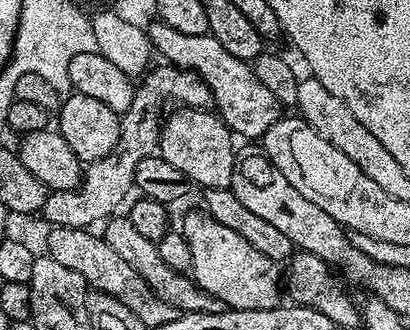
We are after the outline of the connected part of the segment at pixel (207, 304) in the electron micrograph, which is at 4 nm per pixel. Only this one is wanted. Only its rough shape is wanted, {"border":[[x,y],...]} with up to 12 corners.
{"border":[[127,215],[103,225],[106,243],[181,314],[222,314],[224,303],[175,272]]}

